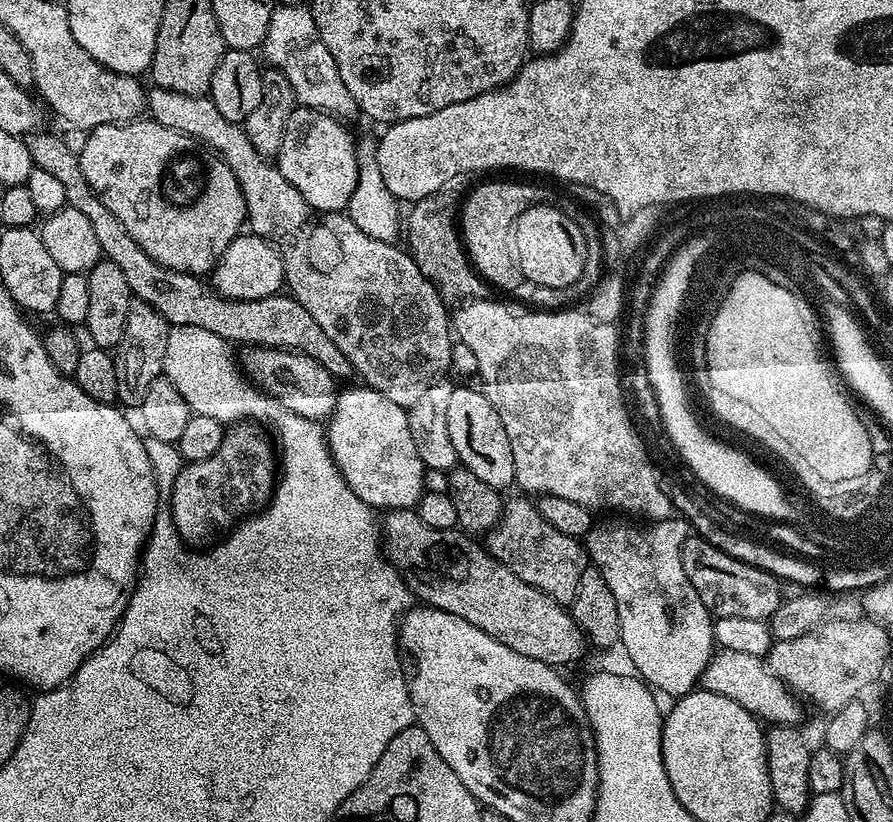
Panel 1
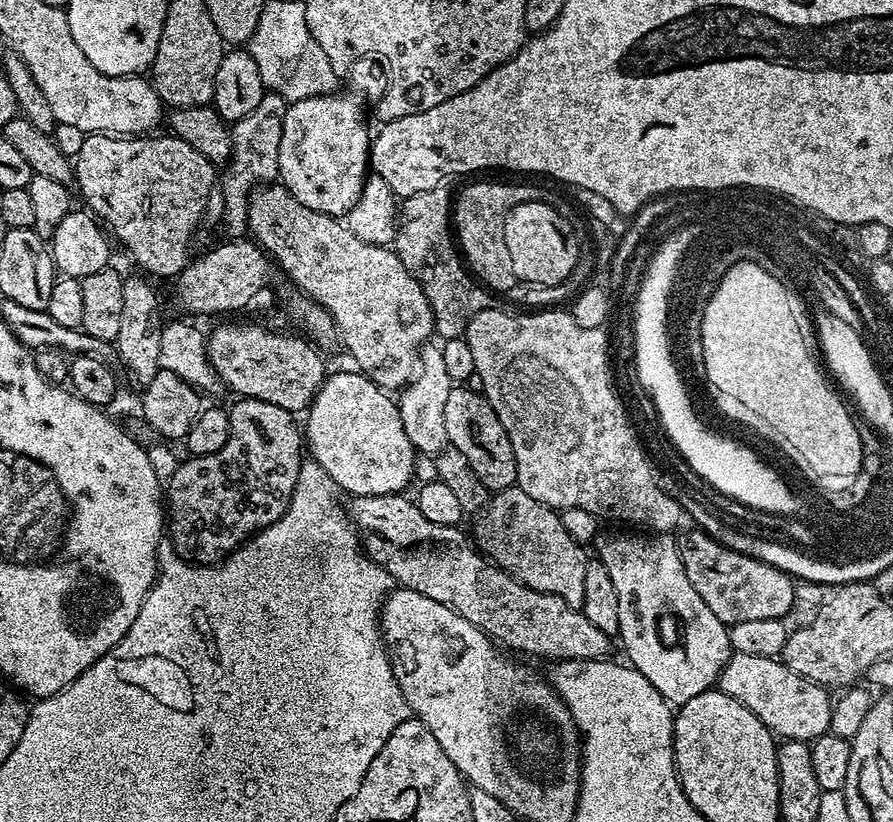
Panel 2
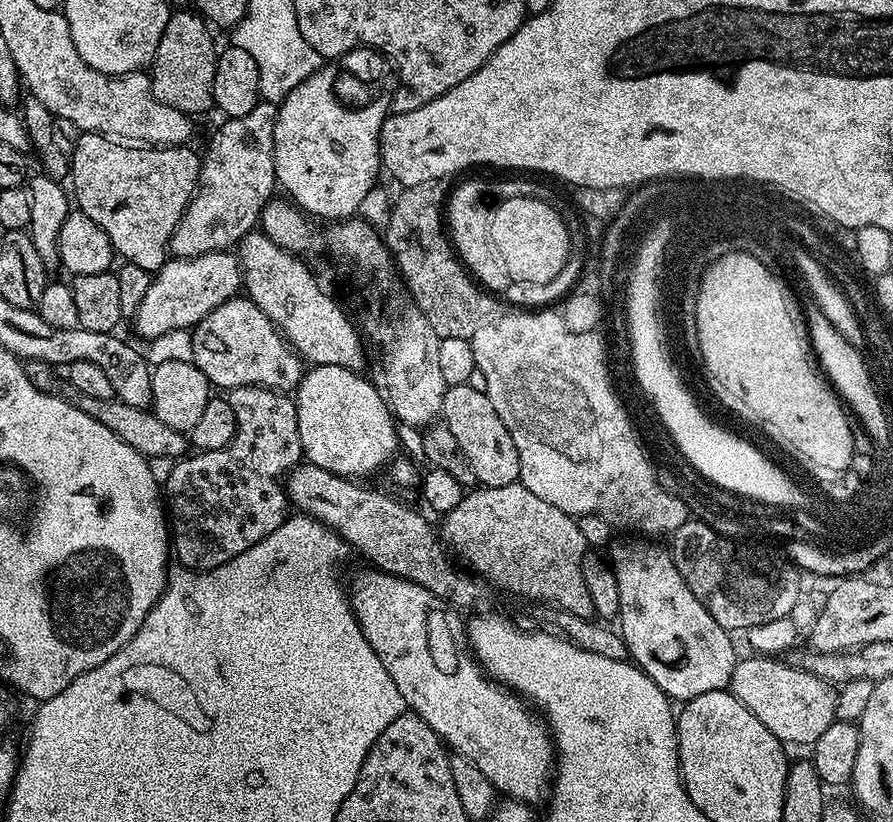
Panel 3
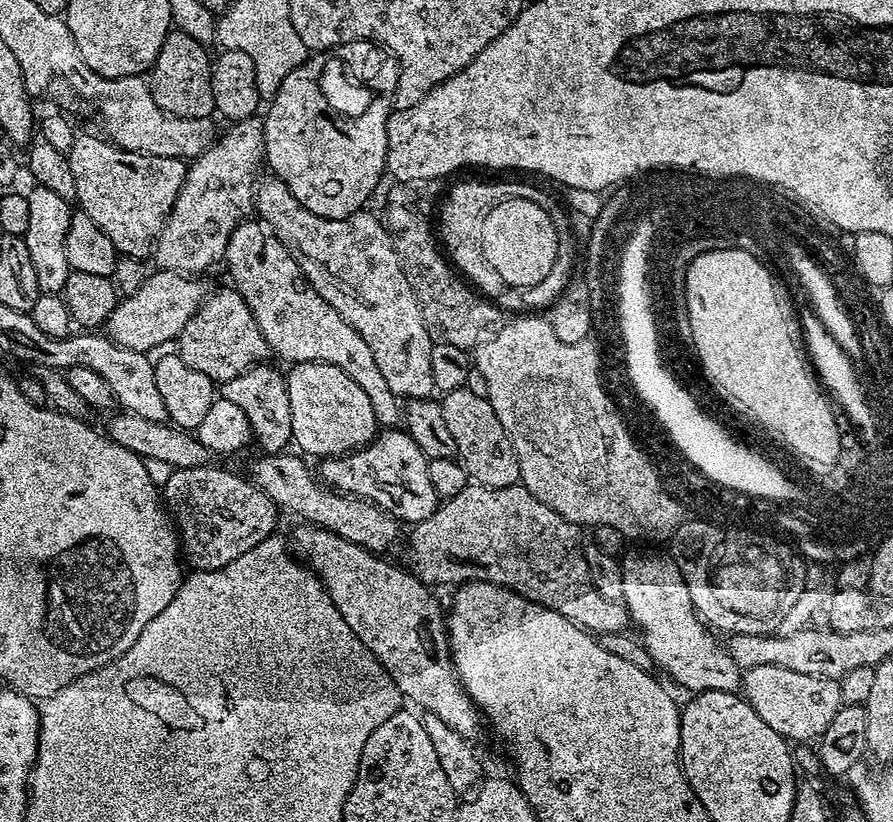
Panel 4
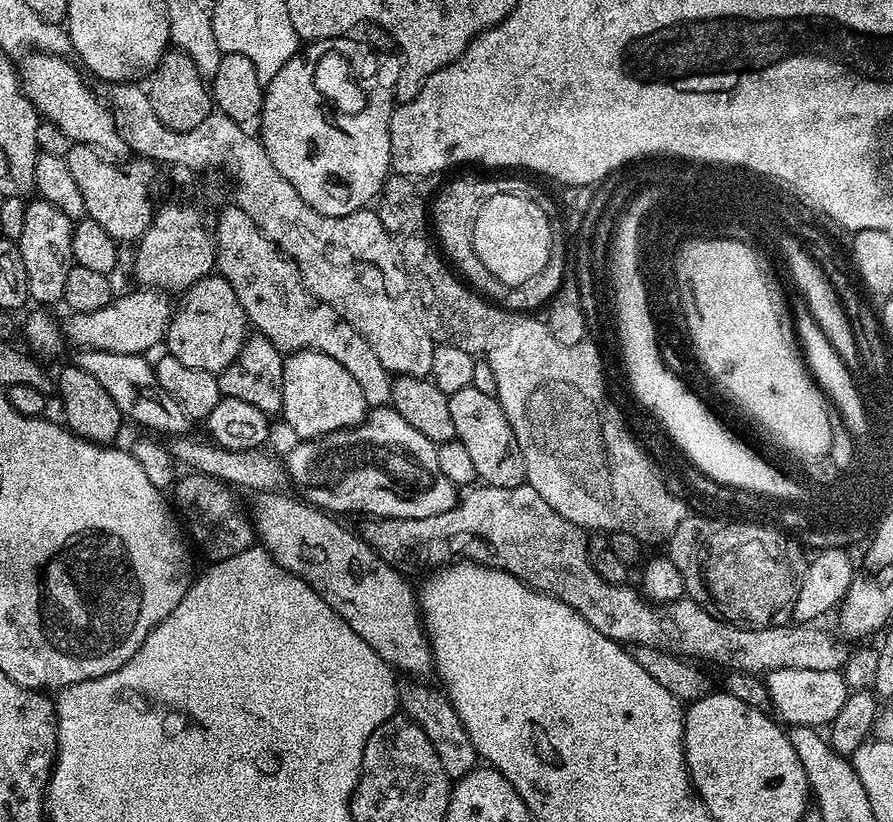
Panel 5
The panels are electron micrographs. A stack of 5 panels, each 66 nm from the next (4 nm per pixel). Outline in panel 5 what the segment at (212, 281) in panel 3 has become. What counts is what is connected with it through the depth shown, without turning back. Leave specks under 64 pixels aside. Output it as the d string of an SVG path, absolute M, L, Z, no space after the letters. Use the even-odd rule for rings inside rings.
M141 287L140 292L117 295L102 310L93 312L72 312L62 320L63 339L77 344L77 349L93 348L108 350L114 354L148 354L156 343L168 335L168 324L172 321L174 304L163 291ZM168 299L168 300L167 300Z

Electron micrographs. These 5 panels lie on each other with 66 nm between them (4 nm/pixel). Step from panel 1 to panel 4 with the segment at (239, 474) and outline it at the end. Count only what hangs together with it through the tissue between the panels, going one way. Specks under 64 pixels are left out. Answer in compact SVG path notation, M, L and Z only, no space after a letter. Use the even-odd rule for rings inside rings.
M261 362L250 370L238 374L238 378L230 378L219 385L219 395L226 402L234 402L234 406L242 409L242 414L252 427L255 443L260 443L259 451L264 454L280 454L287 444L293 443L292 427L290 426L290 394L288 382L283 371L279 372L269 362ZM215 462L193 468L175 469L162 486L162 498L169 513L173 516L183 559L196 572L213 572L221 569L222 566L229 565L242 554L246 554L247 550L252 550L258 542L273 535L278 514L280 515L279 507L268 495L258 490L251 479L231 472L228 468L219 468Z

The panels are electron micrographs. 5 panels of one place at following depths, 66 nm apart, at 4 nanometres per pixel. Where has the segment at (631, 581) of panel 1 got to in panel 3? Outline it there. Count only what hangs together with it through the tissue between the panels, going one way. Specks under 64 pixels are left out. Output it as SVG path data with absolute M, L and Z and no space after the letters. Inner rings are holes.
M644 538L629 540L632 540L629 544L616 544L610 555L614 578L618 578L618 631L626 642L629 657L673 702L687 702L698 698L698 694L725 691L732 683L738 659L736 648L728 637L731 636L729 629L714 622L710 610L694 598L694 590L690 590L686 578L678 574L678 566L674 566L674 558L667 547L659 548L656 545L659 543Z

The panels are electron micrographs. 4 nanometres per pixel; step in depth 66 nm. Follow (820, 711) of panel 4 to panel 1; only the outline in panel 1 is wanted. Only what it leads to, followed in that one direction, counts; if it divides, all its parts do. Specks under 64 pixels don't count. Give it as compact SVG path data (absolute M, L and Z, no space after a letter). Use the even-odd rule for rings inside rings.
M720 648L708 663L702 677L702 688L705 692L722 694L730 698L730 702L738 702L751 716L769 725L790 724L799 725L804 716L801 697L797 696L791 688L780 681L772 669L761 657L754 654L742 654L735 650Z

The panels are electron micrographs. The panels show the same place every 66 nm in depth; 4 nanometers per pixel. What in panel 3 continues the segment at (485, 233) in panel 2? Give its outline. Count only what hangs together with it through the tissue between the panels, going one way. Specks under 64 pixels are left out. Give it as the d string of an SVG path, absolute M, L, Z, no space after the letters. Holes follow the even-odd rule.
M524 178L528 180L464 180L461 182L457 188L453 187L451 191L448 193L448 198L446 201L446 231L451 239L453 248L456 249L456 254L460 258L460 263L464 265L465 268L468 269L471 277L473 280L476 281L477 284L480 285L481 288L487 290L489 293L492 294L502 294L506 291L510 285L514 283L512 275L508 273L506 270L506 266L503 262L501 262L500 257L495 255L494 249L491 243L491 234L492 234L492 210L496 207L497 204L500 203L502 200L509 200L510 198L514 198L515 196L533 196L536 200L545 200L548 204L555 205L557 203L556 196L554 193L551 192L550 189L547 188L544 184L535 184L535 179L532 178Z

